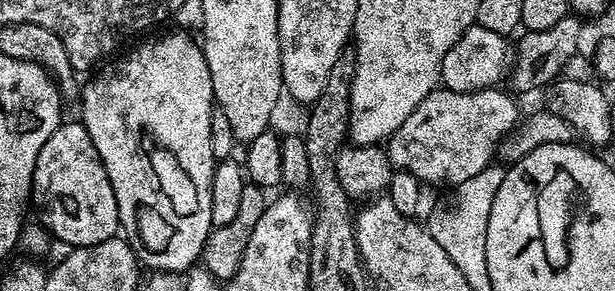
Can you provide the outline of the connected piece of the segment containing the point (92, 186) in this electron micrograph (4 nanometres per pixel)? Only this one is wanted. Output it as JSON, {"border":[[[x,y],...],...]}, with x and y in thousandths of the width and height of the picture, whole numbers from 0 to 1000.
{"border":[[[107,412],[70,491],[63,546],[57,546],[52,701],[67,729],[65,770],[107,849],[151,845],[192,811],[197,784],[187,656],[148,464],[141,464],[130,412]]]}

